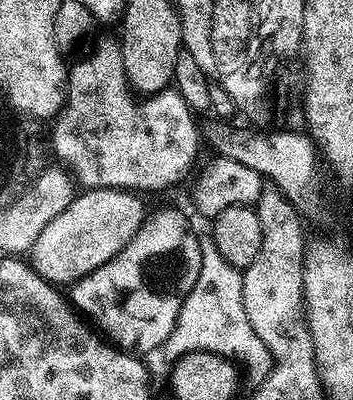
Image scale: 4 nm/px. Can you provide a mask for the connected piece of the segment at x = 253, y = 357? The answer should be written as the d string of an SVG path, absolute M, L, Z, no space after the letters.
M204 242L202 249L201 273L189 297L185 297L175 327L171 330L171 336L163 342L162 350L174 353L211 351L238 364L245 363L251 370L260 371L260 376L266 377L271 371L271 354L269 349L265 349L265 341L253 333L249 317L245 317L243 271L229 265L229 261L217 253L215 243Z

